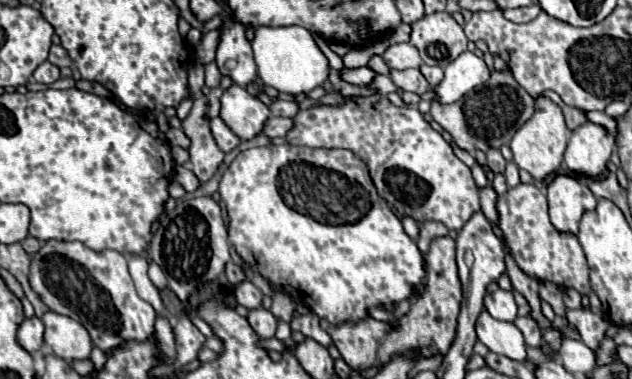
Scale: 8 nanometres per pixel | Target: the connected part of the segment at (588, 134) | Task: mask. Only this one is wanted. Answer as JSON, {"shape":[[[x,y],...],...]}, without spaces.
{"shape":[[[586,122],[570,132],[564,162],[580,176],[600,176],[614,150],[614,136],[600,124]]]}

